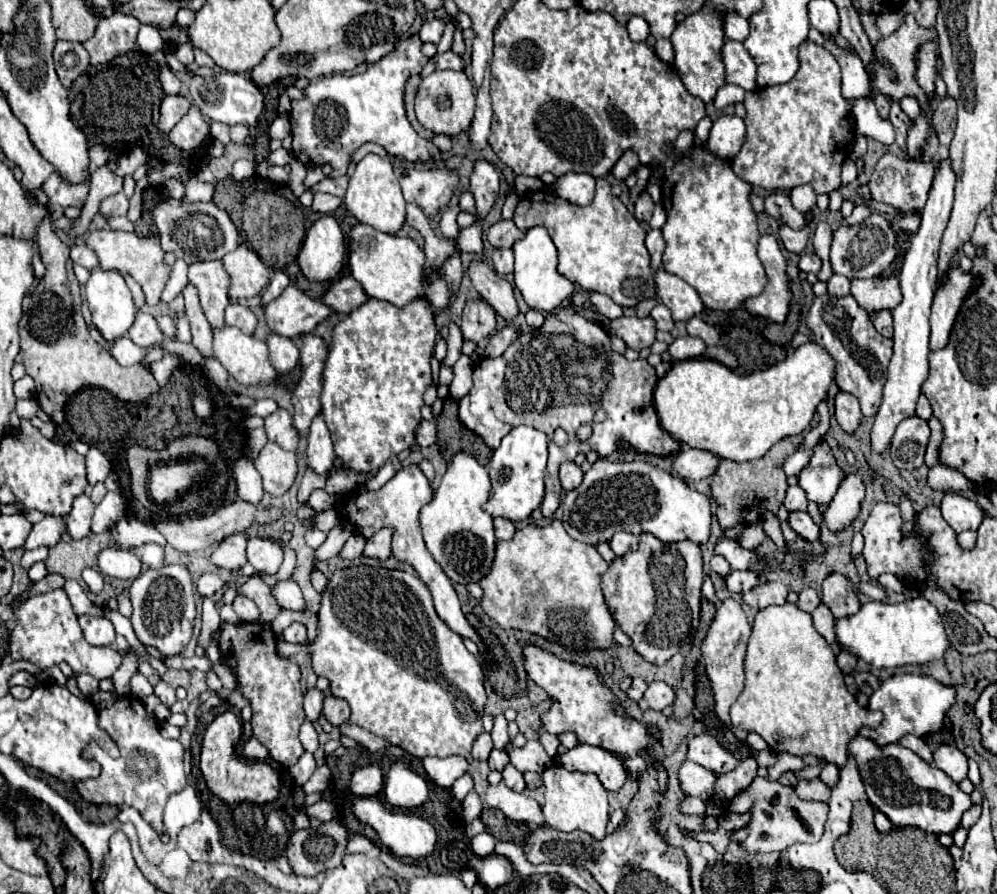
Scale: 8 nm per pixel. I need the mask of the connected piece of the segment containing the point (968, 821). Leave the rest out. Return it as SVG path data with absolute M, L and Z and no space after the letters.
M971 806L971 808L963 814L963 818L961 818L961 826L963 826L963 828L971 828L971 826L979 820L979 816L981 816L981 806Z

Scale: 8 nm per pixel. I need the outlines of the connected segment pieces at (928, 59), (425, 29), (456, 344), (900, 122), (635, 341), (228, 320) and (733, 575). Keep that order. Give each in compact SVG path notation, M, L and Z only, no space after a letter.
M927 42L921 46L917 56L917 82L925 92L933 92L935 86L935 58L937 58L937 42Z
M431 20L431 22L425 22L419 30L419 36L423 42L433 42L437 44L443 36L443 22L441 20Z
M451 322L449 326L449 338L447 338L447 356L443 358L443 366L453 366L459 356L461 356L461 344L463 344L463 336L461 336L461 330L455 322Z
M891 102L891 114L889 114L889 120L891 120L893 130L895 130L895 142L899 144L899 148L901 148L903 154L905 154L905 158L909 160L909 152L905 152L905 140L907 140L909 124L913 124L913 122L903 114L903 110L899 108L897 102Z
M617 318L609 322L609 330L619 336L621 340L625 340L625 344L633 350L643 350L649 348L655 342L655 320L653 318Z
M231 302L225 308L225 324L241 328L245 334L253 334L255 326L257 326L257 318L249 306L239 304L239 302Z
M735 570L729 572L729 576L725 576L725 588L729 592L745 592L749 588L755 588L759 584L759 576L751 570Z

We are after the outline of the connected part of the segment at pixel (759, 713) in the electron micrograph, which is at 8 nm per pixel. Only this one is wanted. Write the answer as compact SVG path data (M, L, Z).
M785 602L781 606L769 606L757 612L751 628L751 638L747 644L745 676L745 690L731 708L733 728L743 732L757 732L769 744L769 748L777 752L785 750L795 756L813 754L841 767L849 758L847 742L859 732L859 728L863 724L875 728L883 720L881 712L861 708L855 696L847 692L843 674L835 664L833 648L813 628L811 614L803 612L797 604Z

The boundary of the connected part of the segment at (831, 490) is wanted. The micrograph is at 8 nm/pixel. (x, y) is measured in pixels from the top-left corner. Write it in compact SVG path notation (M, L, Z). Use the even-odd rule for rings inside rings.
M819 442L813 448L813 456L809 464L801 468L797 478L799 478L799 486L807 494L807 500L817 504L829 504L845 474L837 466L829 444Z

